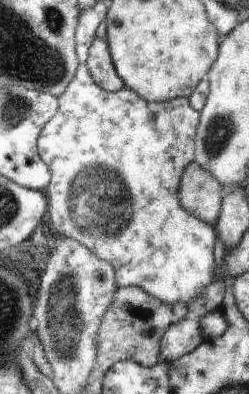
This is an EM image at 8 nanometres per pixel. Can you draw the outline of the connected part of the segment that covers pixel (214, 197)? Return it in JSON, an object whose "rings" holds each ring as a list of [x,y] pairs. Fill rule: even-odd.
{"rings":[[[193,161],[180,180],[181,205],[202,220],[215,224],[221,205],[221,182],[203,166]]]}

